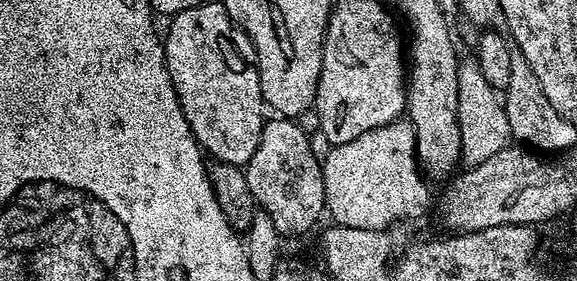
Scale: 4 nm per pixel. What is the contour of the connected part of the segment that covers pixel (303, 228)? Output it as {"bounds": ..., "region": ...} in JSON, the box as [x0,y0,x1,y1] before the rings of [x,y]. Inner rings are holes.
{"bounds":[244,117,326,237],"region":[[[272,117],[265,122],[263,129],[261,130],[261,141],[260,147],[258,147],[254,155],[250,157],[247,166],[244,167],[244,176],[246,181],[250,185],[250,193],[256,198],[256,205],[259,210],[264,211],[270,217],[270,221],[274,221],[274,229],[278,229],[278,233],[281,237],[288,237],[288,235],[304,235],[316,222],[320,219],[320,214],[325,214],[326,204],[324,201],[324,168],[322,166],[321,160],[316,159],[316,151],[312,148],[313,141],[310,135],[300,128],[297,120],[292,117]]]}

